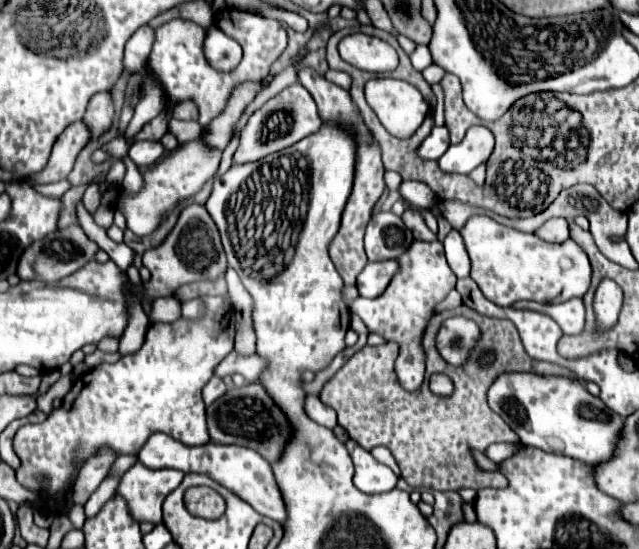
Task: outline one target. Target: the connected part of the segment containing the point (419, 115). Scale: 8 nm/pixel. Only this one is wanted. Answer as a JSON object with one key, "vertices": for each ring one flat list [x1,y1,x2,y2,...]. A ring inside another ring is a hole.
{"vertices":[[391,78,387,84,365,84,367,104,389,134,406,139,421,126,430,107,413,85]]}

